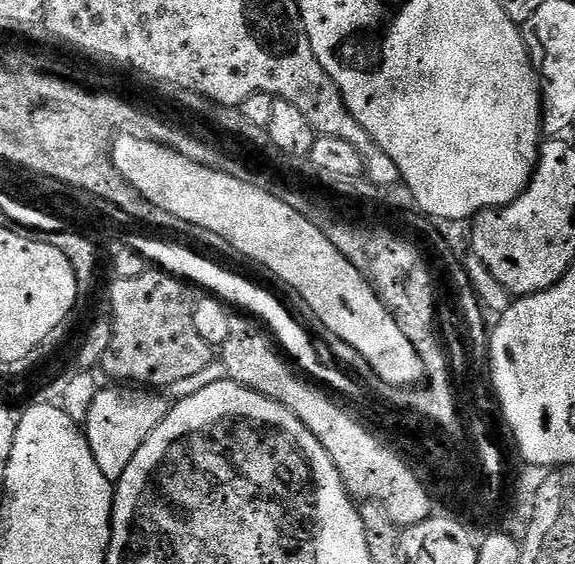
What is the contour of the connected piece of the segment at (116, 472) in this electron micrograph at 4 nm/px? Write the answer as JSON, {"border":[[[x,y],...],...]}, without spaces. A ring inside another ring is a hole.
{"border":[[[144,387],[112,388],[116,389],[101,388],[97,392],[90,405],[88,420],[83,423],[82,429],[98,467],[102,467],[102,475],[106,475],[108,481],[115,483],[120,480],[126,467],[130,467],[130,459],[138,455],[138,447],[142,447],[154,427],[162,423],[170,405],[159,392],[149,391]]]}

